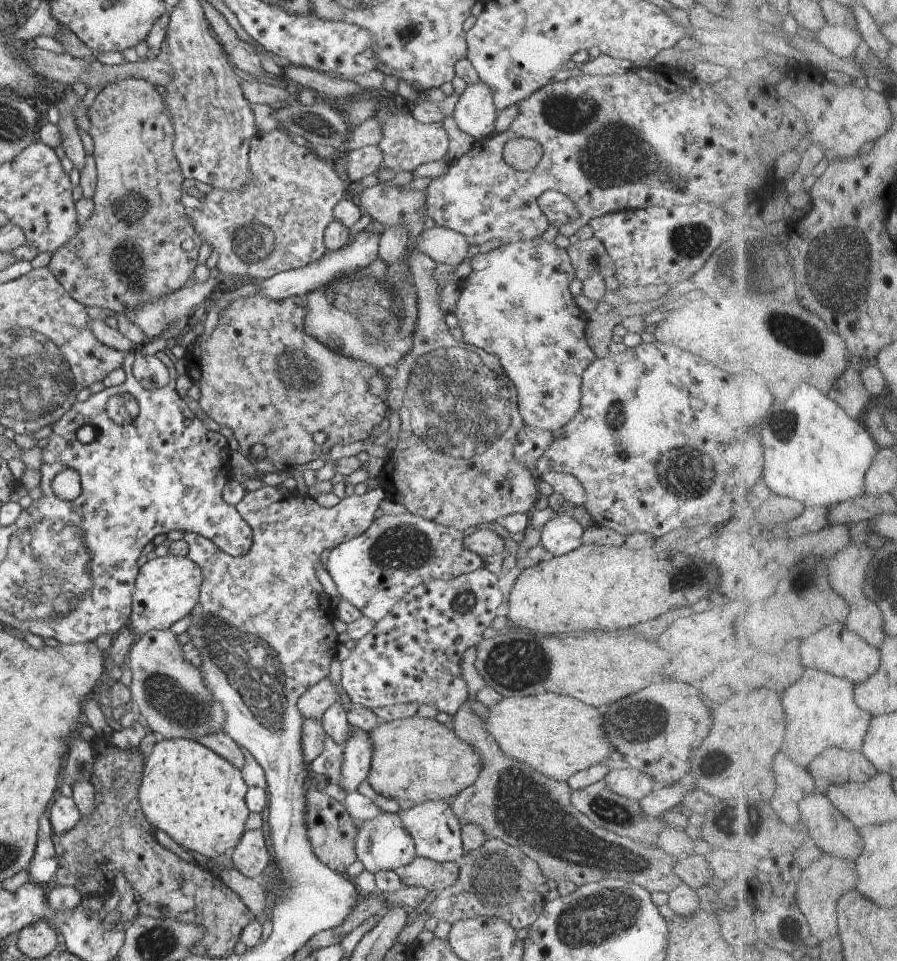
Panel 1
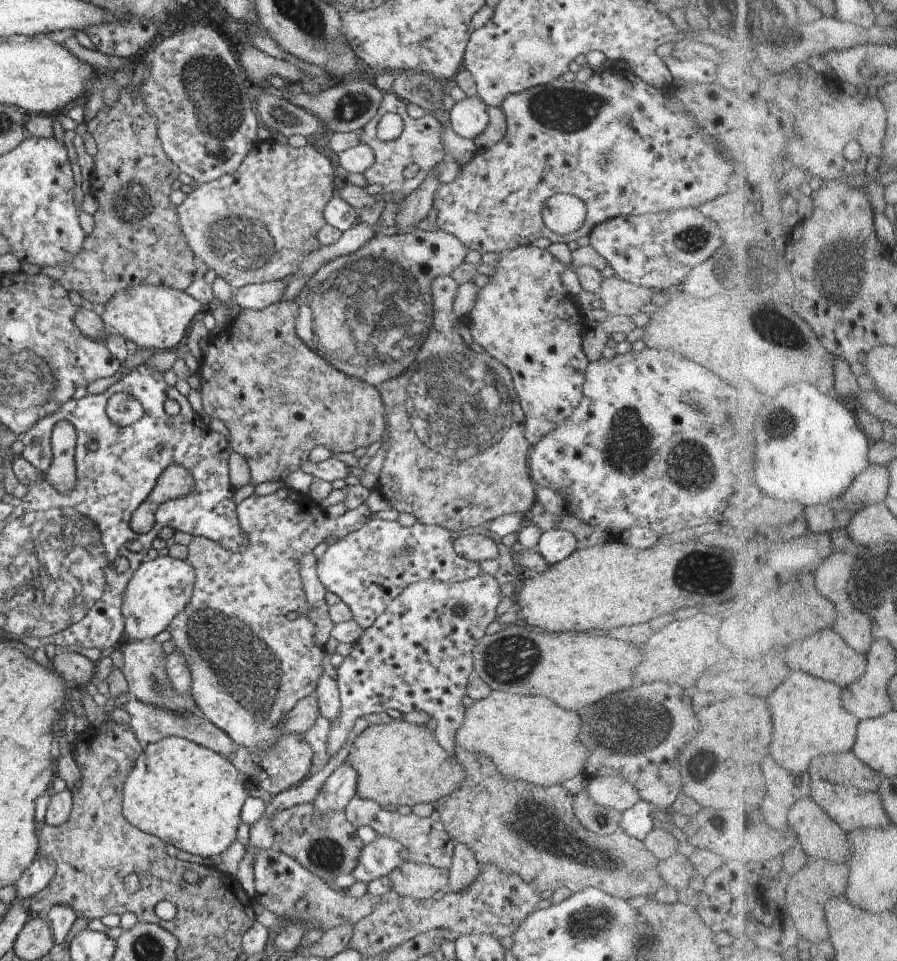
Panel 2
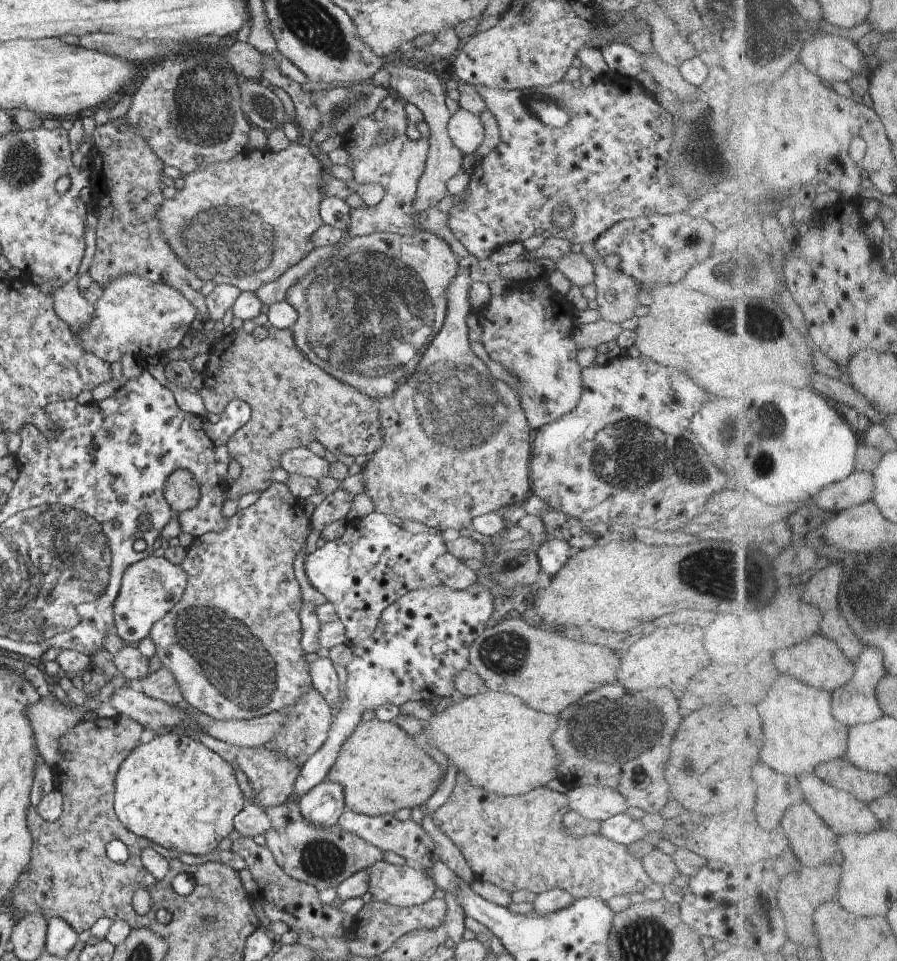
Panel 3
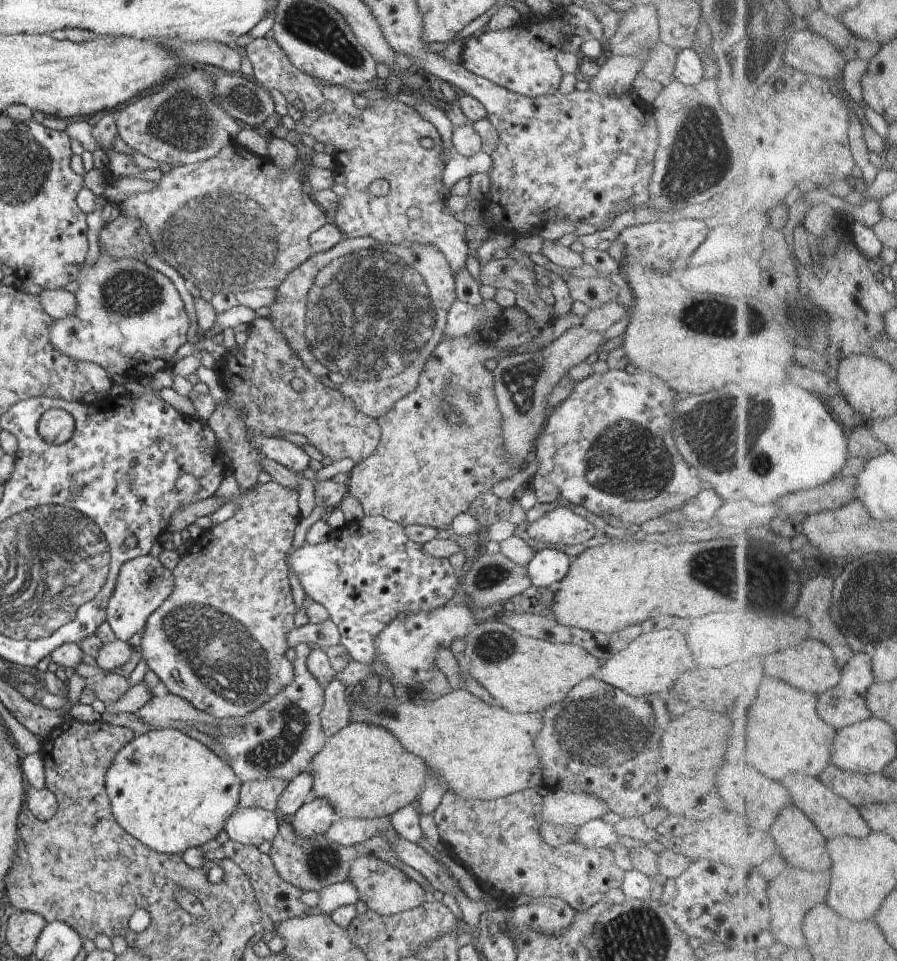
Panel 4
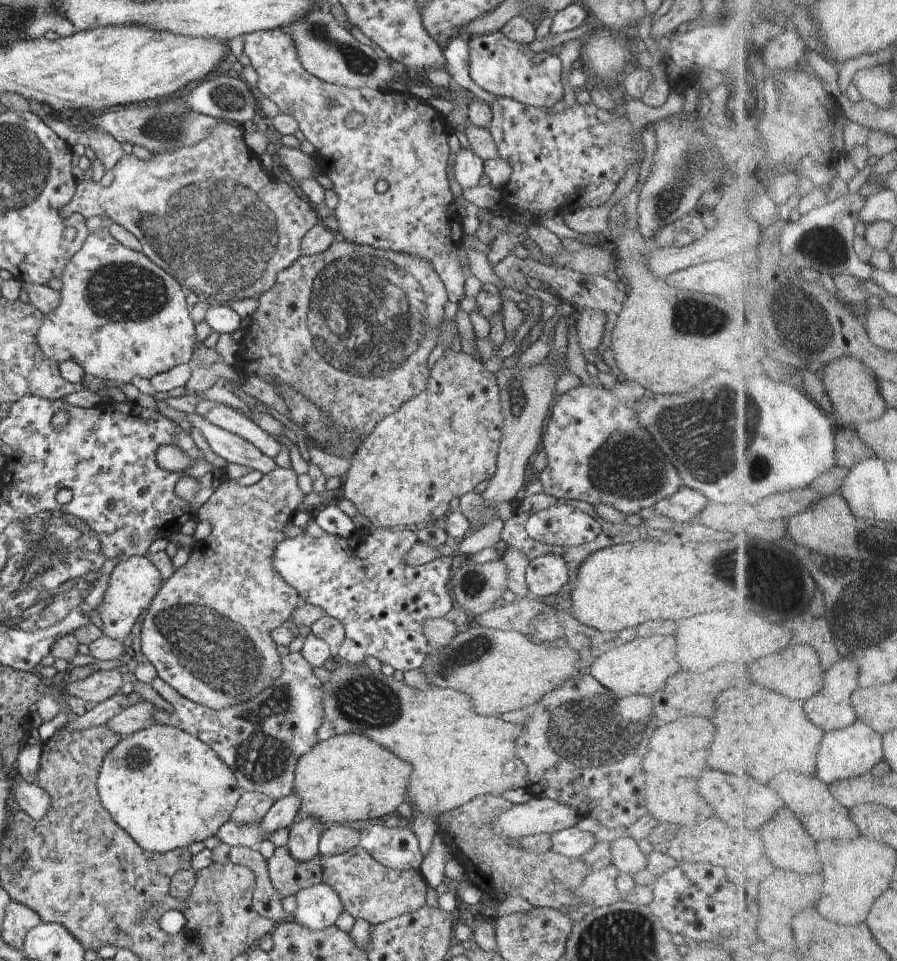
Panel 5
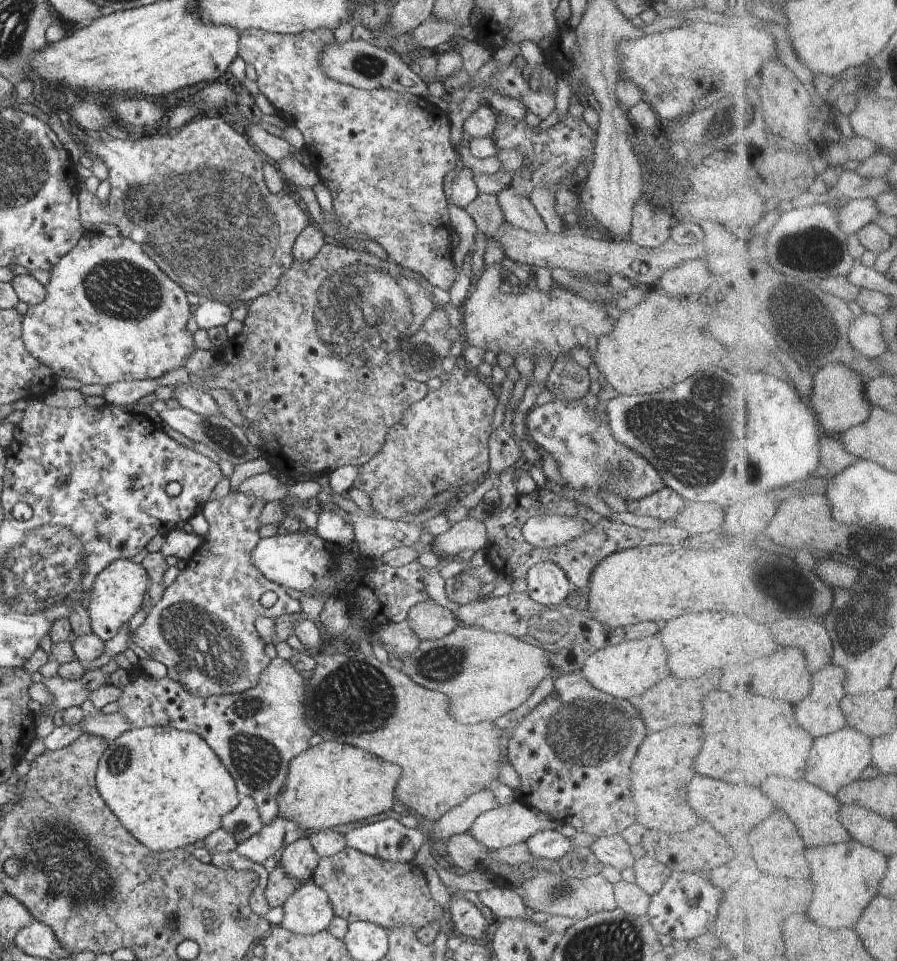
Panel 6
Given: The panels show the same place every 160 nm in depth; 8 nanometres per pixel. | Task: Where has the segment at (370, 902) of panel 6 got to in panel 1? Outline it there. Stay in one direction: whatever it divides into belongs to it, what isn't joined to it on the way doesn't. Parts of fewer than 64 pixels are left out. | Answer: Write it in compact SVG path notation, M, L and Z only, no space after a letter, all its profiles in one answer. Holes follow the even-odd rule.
M418 857L406 866L397 868L403 886L422 886L429 891L441 891L453 885L459 875L460 862L436 862Z

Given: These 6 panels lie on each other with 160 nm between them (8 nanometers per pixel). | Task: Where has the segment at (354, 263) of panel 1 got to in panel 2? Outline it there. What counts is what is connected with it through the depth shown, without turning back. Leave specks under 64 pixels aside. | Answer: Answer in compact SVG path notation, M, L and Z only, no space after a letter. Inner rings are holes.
M286 279L250 283L235 291L234 303L239 304L242 309L260 310L272 303L282 301L287 286L288 281Z

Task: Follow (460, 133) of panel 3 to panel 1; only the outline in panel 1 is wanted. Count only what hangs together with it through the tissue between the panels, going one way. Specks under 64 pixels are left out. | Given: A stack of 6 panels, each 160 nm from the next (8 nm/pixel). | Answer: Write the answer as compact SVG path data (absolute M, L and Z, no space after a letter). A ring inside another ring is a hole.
M480 80L468 85L462 92L453 117L458 128L477 141L495 132L497 113L490 86Z

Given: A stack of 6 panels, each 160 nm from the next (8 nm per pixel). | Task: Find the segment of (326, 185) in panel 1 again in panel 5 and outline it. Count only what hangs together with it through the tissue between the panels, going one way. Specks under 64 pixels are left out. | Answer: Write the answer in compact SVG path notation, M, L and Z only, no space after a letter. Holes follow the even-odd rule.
M219 122L214 125L212 132L198 144L189 144L180 147L178 150L169 153L154 153L150 161L140 161L136 155L125 154L113 168L115 179L109 187L101 186L100 183L82 181L77 184L76 192L67 206L67 211L78 213L85 219L90 216L109 216L113 222L120 224L138 238L143 246L143 253L149 257L158 268L165 269L174 277L174 280L181 284L181 287L188 294L197 293L201 299L209 300L210 305L226 305L229 301L247 299L248 297L259 297L263 292L270 290L275 283L276 275L292 266L301 254L301 242L304 235L319 222L319 216L314 206L307 200L298 196L296 190L290 185L289 178L278 178L271 175L264 169L259 156L246 146L243 134L236 126Z

